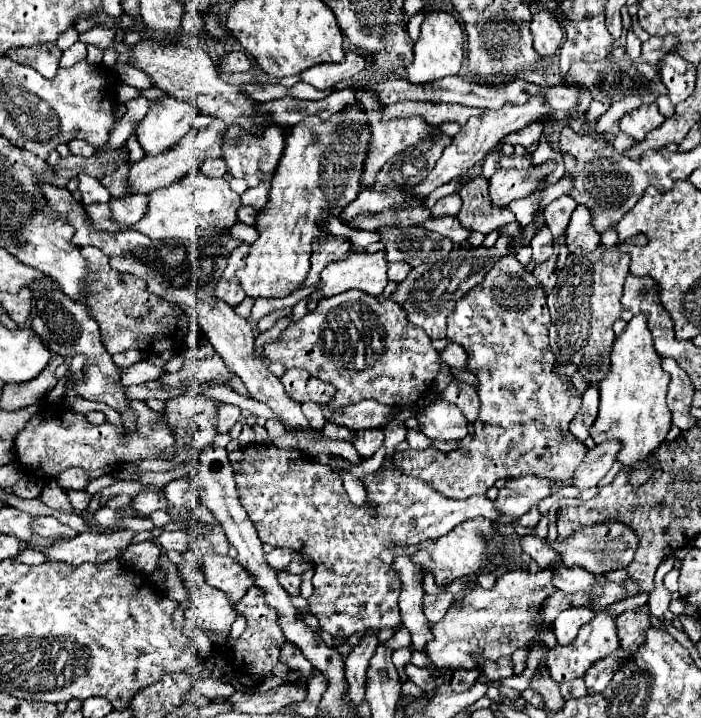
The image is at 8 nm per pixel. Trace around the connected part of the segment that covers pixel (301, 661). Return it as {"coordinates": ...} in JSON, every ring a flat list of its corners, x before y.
{"coordinates":[[288,641,280,649,280,661,286,663,288,667,292,667,292,669,300,669,300,675,302,677,310,677,314,673,312,663,300,653,300,649,296,645,292,645]]}

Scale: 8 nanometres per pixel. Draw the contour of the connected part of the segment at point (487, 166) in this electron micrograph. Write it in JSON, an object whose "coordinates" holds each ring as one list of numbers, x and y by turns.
{"coordinates":[[501,151,488,154,484,158,484,162,482,165,483,170,481,175,484,178,489,179,497,170,497,163,502,157,504,157,504,154]]}

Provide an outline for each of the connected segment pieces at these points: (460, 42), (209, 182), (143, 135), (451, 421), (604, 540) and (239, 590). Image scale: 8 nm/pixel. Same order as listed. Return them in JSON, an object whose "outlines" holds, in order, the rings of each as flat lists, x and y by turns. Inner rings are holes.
{"outlines":[[[430,13,422,23,422,33,414,45,414,61,400,73,402,79,408,79,412,85,432,83,448,75,458,75,464,59,464,33,458,21,448,13]],[[192,169,174,185,148,193,148,211,134,225,134,229,148,235,150,239,196,241,200,237,210,237,218,231,230,229,238,221,238,207,240,195,230,189,226,179,210,179,200,169]],[[162,95,162,97,154,99,148,115,140,121,140,125,136,129,136,137,142,145,142,149,146,151,146,155,156,155,156,153,162,153,162,151,174,147,190,131,196,113,198,113,198,109,190,99,180,101,172,95]],[[439,398,426,405,418,415,420,431,432,441,458,441,468,435,468,421,454,404]],[[610,521,604,525,596,525,596,527,582,527,582,529,574,531,570,537,566,537,564,541,558,541,558,539,548,541,546,539,546,543,560,555,564,565,568,565,568,567,580,565,594,575,602,575,604,571,622,569,624,565,630,565,632,555,638,545,632,529,628,529,626,525,620,525,618,521]],[[216,553,204,555,204,573,210,587,216,587,228,595,230,605,236,605,252,587,252,577,232,557,222,557]]]}

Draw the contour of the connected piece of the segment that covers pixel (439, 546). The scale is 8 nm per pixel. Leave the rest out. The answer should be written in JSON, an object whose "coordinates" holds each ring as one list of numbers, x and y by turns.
{"coordinates":[[468,519,468,521,462,521,460,525,456,525,448,535,440,537,434,541,434,549,432,551,424,551,424,549,418,549,414,555,412,555,412,561,416,565,420,565,422,569,422,577,426,575,432,575,436,585,448,585,452,583,454,579,460,579,460,577,466,577,466,575,472,575,472,573,478,573,482,567,484,567,484,555,488,555,488,541,484,541,480,537,480,533,488,533,488,539,494,543,500,543,502,537,496,533,496,529,492,527,492,523,488,519]]}

